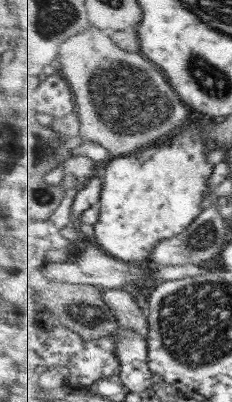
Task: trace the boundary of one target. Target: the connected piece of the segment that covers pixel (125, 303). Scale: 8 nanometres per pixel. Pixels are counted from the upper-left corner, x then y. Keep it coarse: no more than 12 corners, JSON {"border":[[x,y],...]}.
{"border":[[104,289],[122,328],[148,340],[148,316],[126,290]]}

